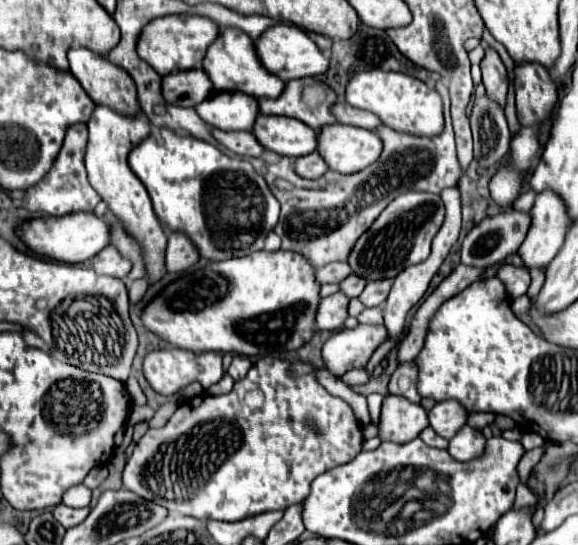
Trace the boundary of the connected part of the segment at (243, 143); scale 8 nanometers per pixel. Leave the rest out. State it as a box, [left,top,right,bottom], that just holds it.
[211,130,263,156]

